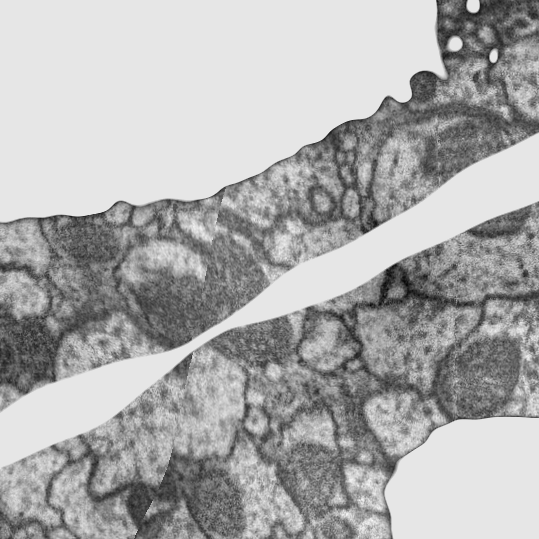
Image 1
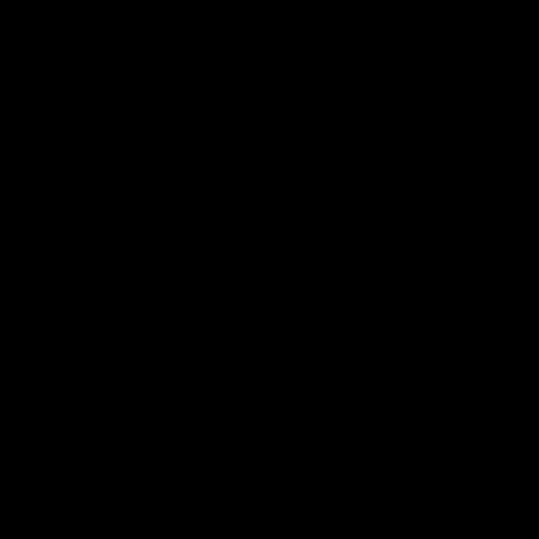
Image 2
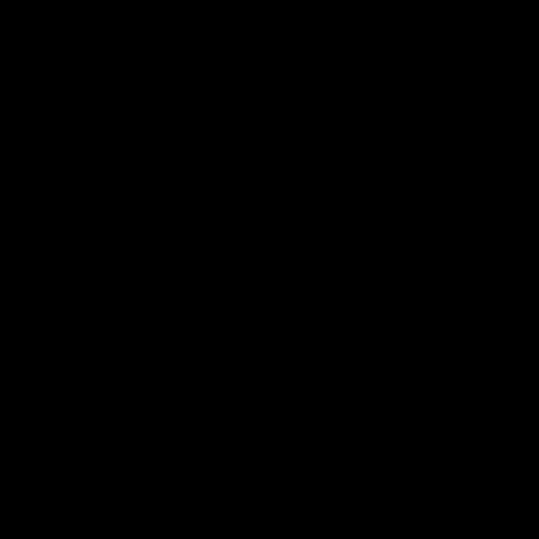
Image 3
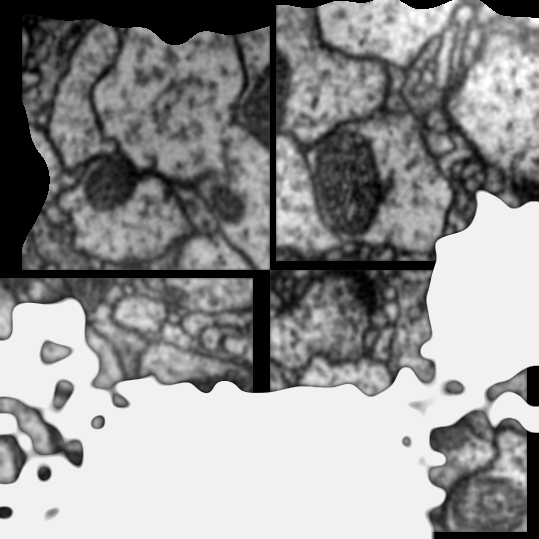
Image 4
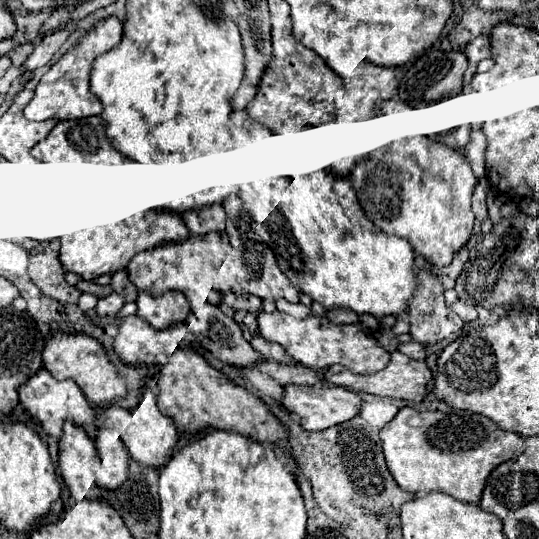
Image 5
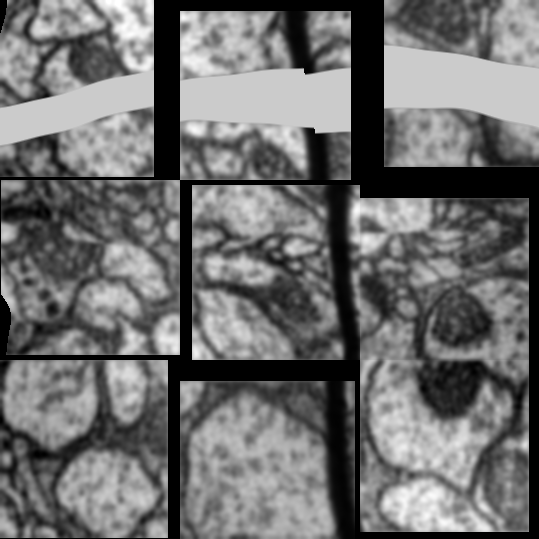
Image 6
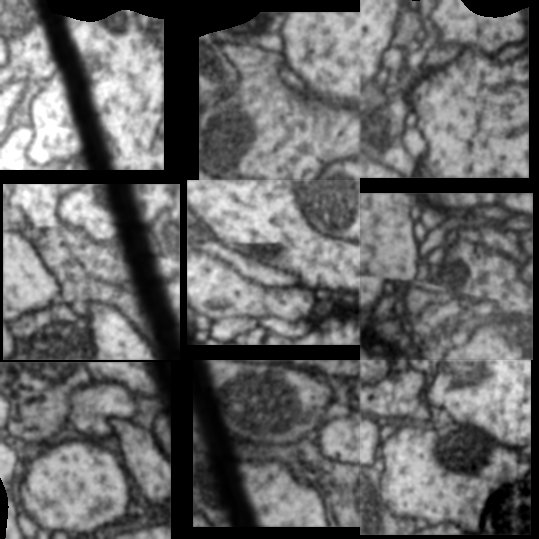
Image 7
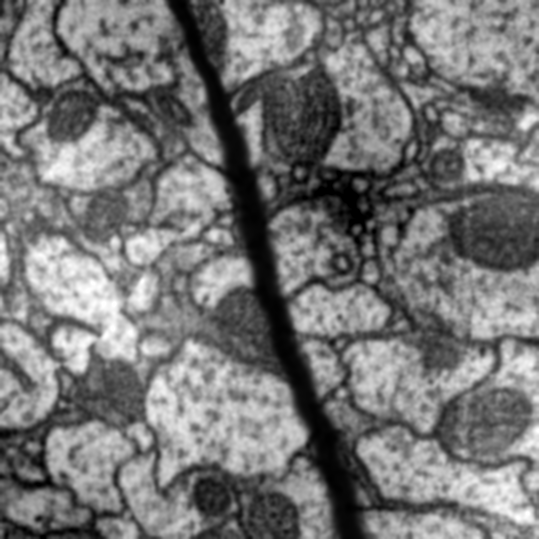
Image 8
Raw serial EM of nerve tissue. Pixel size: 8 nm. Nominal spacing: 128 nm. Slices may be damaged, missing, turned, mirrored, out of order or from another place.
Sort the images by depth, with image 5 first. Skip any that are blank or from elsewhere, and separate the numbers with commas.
5, 6, 7, 4, 8, 1

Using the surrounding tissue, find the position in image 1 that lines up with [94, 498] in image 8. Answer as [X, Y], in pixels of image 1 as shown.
[27, 516]

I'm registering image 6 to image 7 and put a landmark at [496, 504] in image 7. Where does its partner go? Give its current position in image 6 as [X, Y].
[490, 456]

